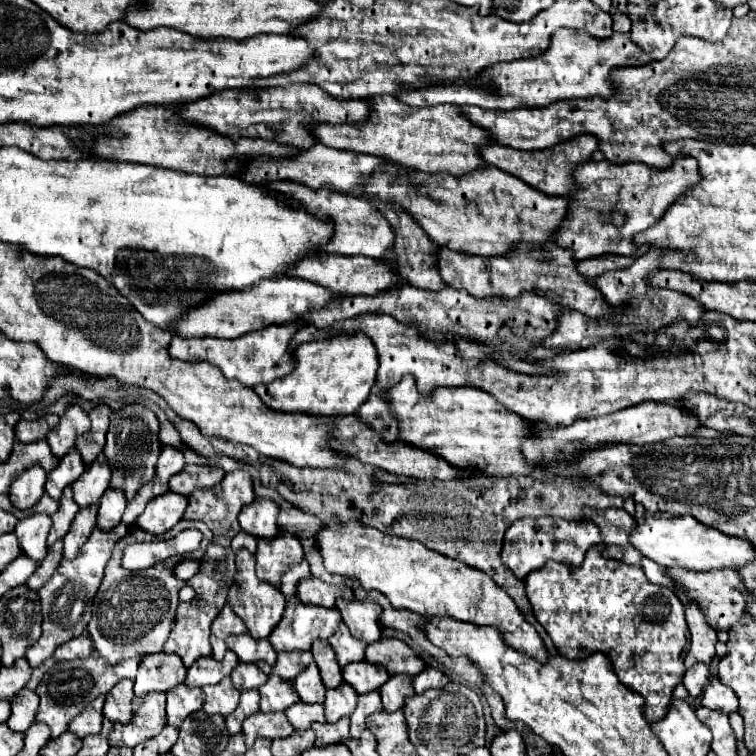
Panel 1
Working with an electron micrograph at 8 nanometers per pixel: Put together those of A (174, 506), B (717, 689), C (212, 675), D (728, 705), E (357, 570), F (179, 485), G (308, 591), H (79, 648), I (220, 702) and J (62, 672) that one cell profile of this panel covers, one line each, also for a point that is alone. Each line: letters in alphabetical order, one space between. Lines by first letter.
A
B D
C
E
F
G
H
I
J

